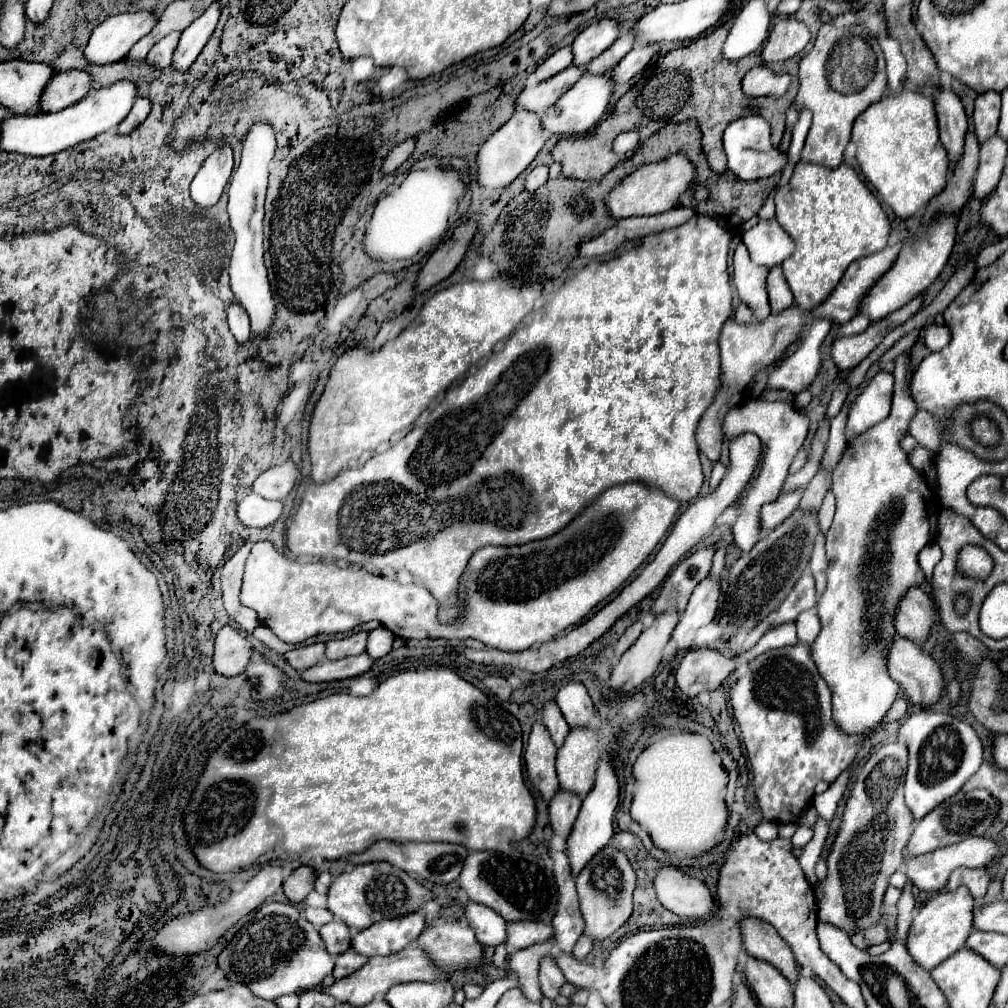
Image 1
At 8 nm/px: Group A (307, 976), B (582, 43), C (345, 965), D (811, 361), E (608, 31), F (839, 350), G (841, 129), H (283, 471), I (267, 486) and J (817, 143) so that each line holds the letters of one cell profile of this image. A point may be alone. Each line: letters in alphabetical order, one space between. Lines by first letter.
A
B E
C
D
F
G J
H I

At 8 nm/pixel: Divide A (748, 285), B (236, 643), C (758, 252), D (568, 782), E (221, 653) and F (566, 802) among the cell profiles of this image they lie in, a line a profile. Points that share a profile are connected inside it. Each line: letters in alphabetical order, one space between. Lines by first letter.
A
B E
C
D
F

